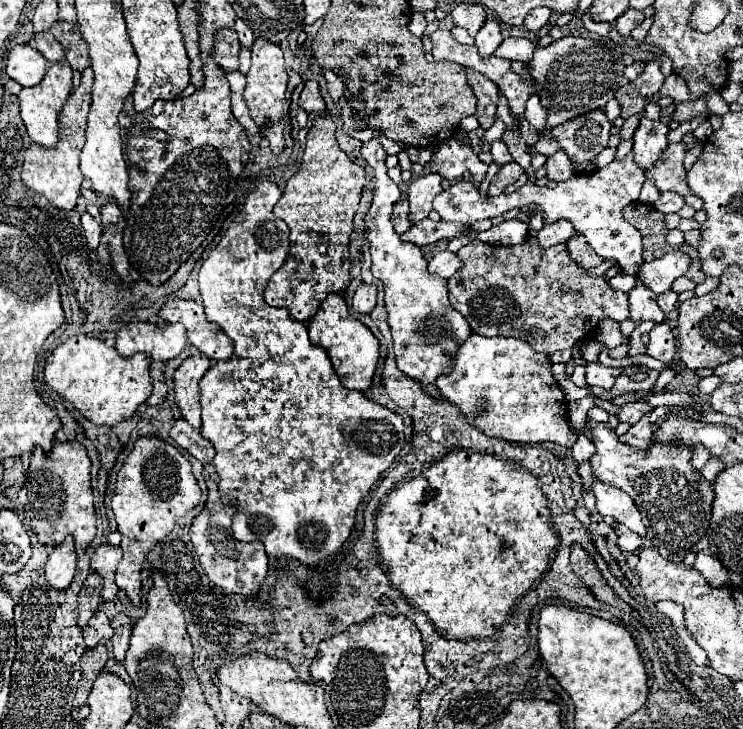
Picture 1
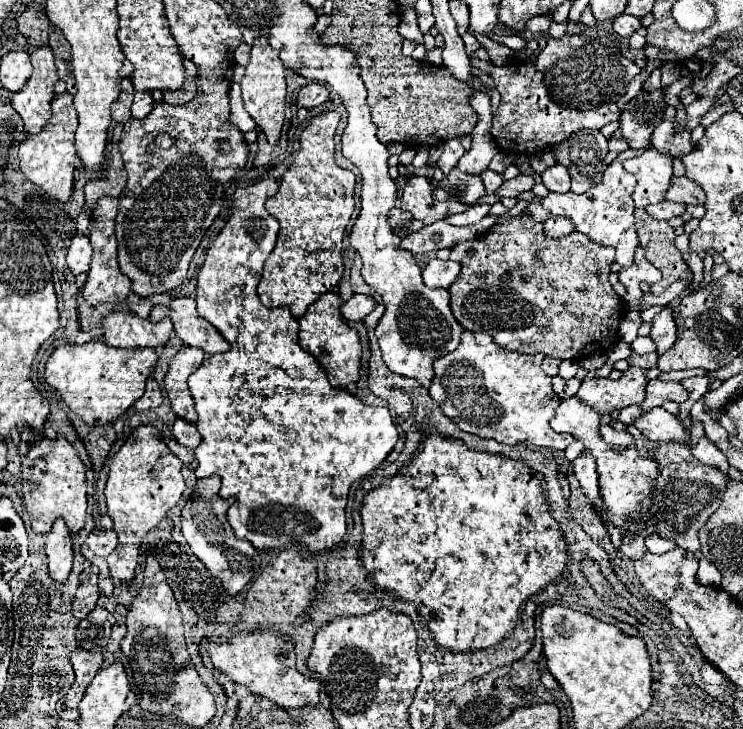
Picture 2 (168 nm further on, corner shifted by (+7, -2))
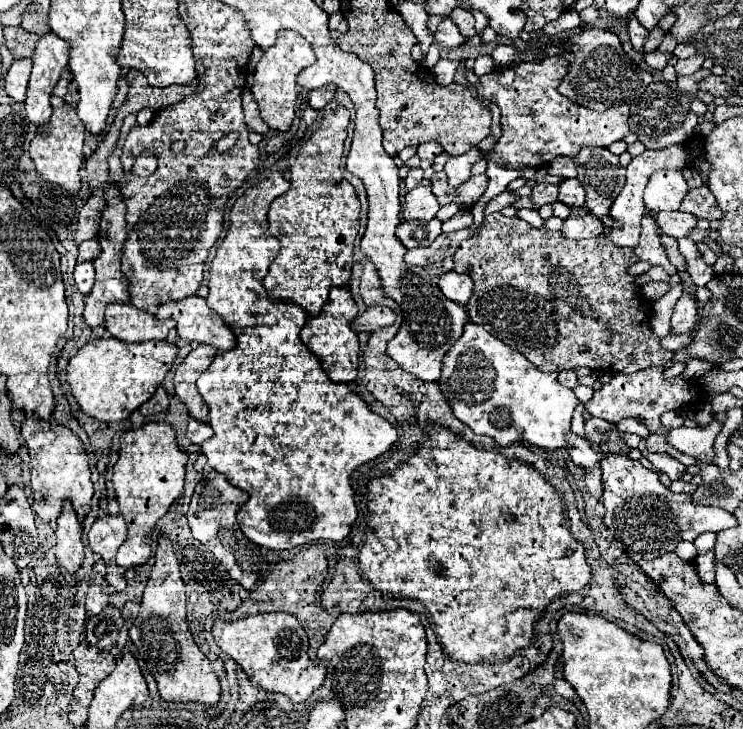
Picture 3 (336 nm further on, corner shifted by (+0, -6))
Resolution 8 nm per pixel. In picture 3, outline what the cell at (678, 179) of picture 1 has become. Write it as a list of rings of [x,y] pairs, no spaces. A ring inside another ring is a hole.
[[[699,187],[699,189],[691,189],[685,203],[681,203],[681,211],[685,213],[693,213],[699,219],[721,219],[723,211],[719,209],[713,193],[709,191],[709,187]]]

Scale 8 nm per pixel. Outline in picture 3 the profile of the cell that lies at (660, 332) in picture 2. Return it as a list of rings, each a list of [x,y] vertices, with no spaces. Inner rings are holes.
[[[683,293],[675,305],[673,317],[671,317],[671,325],[673,325],[673,333],[691,333],[695,329],[695,323],[699,321],[699,313],[697,313],[697,301],[691,293]]]

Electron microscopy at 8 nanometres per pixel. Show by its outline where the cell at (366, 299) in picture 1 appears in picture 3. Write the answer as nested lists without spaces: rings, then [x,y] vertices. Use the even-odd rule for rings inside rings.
[[[369,307],[365,313],[361,313],[353,323],[353,331],[361,333],[373,333],[381,327],[389,327],[395,323],[395,313],[389,307]]]

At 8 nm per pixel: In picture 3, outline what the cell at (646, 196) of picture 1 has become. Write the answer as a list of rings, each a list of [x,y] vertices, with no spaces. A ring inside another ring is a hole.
[[[657,171],[645,189],[645,207],[649,211],[677,211],[689,185],[679,171]]]

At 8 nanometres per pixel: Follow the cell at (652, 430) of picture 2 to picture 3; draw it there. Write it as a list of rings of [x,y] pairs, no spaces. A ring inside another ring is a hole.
[[[713,419],[711,423],[703,425],[703,427],[677,427],[673,431],[669,431],[669,443],[679,449],[685,455],[695,457],[701,463],[713,463],[715,459],[715,451],[713,451],[713,443],[715,437],[721,431],[721,423],[717,419]]]

